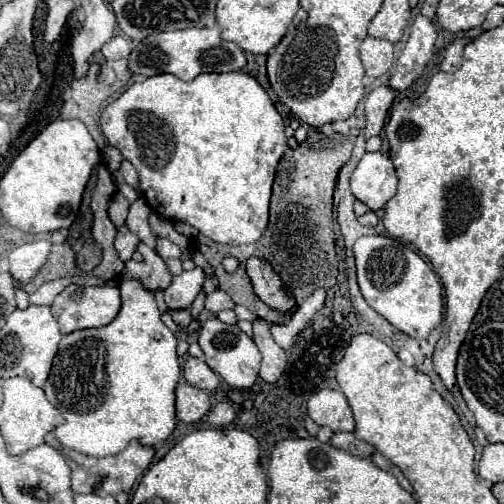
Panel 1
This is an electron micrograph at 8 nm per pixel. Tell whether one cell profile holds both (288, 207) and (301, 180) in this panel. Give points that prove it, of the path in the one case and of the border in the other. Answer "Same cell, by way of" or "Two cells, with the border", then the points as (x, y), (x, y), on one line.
Same cell, by way of (286, 209)

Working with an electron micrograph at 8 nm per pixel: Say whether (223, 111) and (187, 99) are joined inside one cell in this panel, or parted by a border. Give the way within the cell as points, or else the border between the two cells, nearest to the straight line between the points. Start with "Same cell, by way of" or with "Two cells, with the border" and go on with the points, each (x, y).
Same cell, by way of (208, 94)

